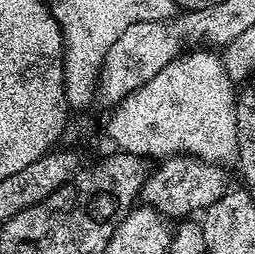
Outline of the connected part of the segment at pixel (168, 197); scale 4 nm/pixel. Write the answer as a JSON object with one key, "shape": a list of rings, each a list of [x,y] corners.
{"shape":[[[189,154],[169,156],[160,163],[157,171],[146,177],[141,189],[140,201],[148,204],[170,220],[185,220],[191,214],[204,212],[215,200],[227,193],[225,174],[220,165],[204,162],[201,158],[192,158]]]}

